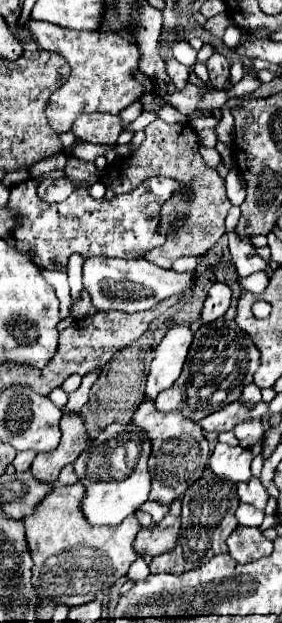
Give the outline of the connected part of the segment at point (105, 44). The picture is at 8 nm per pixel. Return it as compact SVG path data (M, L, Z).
M29 21L27 29L31 31L33 39L39 43L41 49L57 53L61 57L67 59L67 63L71 65L71 77L67 79L67 83L57 89L47 103L47 119L49 125L53 127L55 133L65 133L71 131L73 121L81 115L81 113L93 113L93 111L101 111L101 113L121 113L125 107L129 107L133 101L137 101L143 95L143 85L139 85L133 77L131 71L137 69L137 47L133 45L133 41L129 39L129 35L121 37L113 31L73 31L73 29L61 29L57 25L45 23L45 21Z

